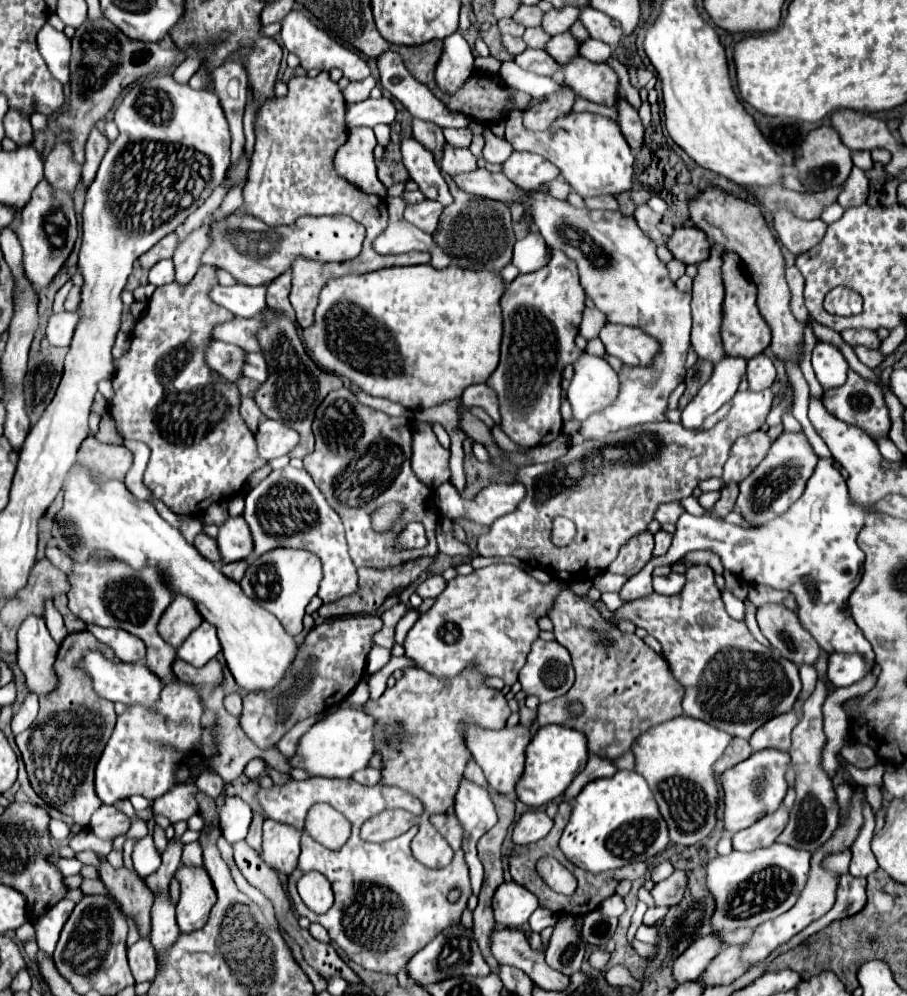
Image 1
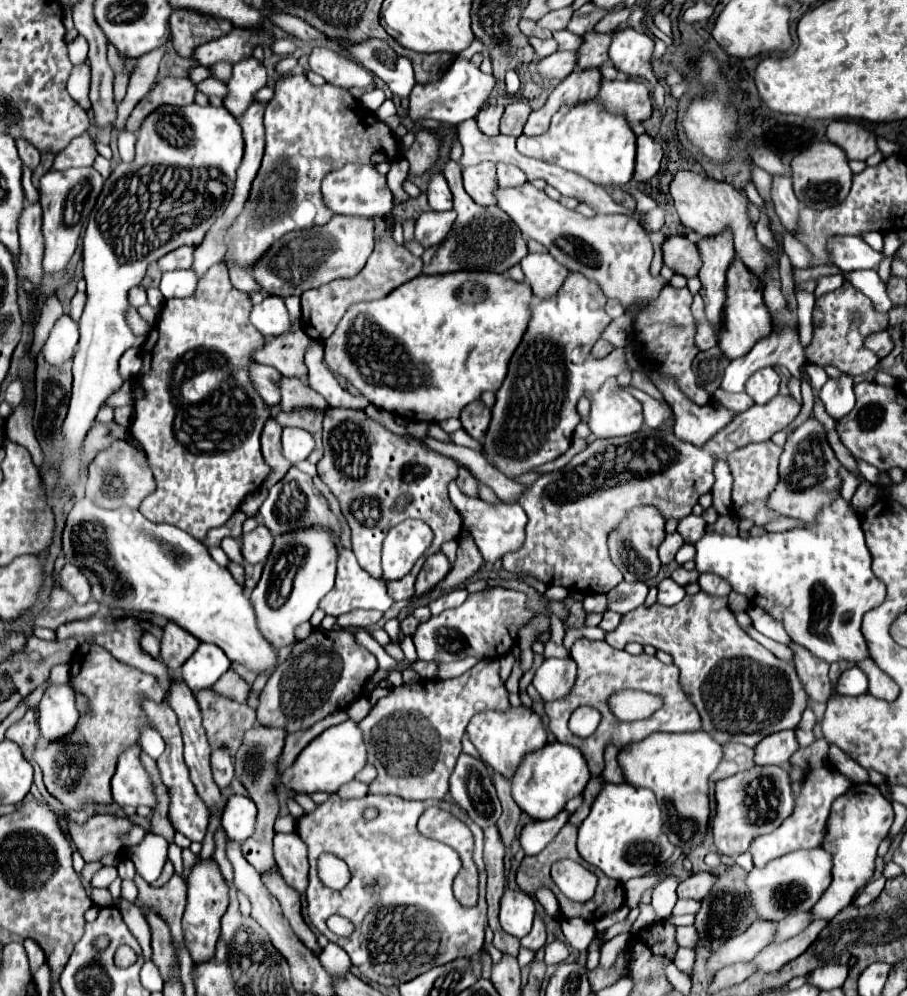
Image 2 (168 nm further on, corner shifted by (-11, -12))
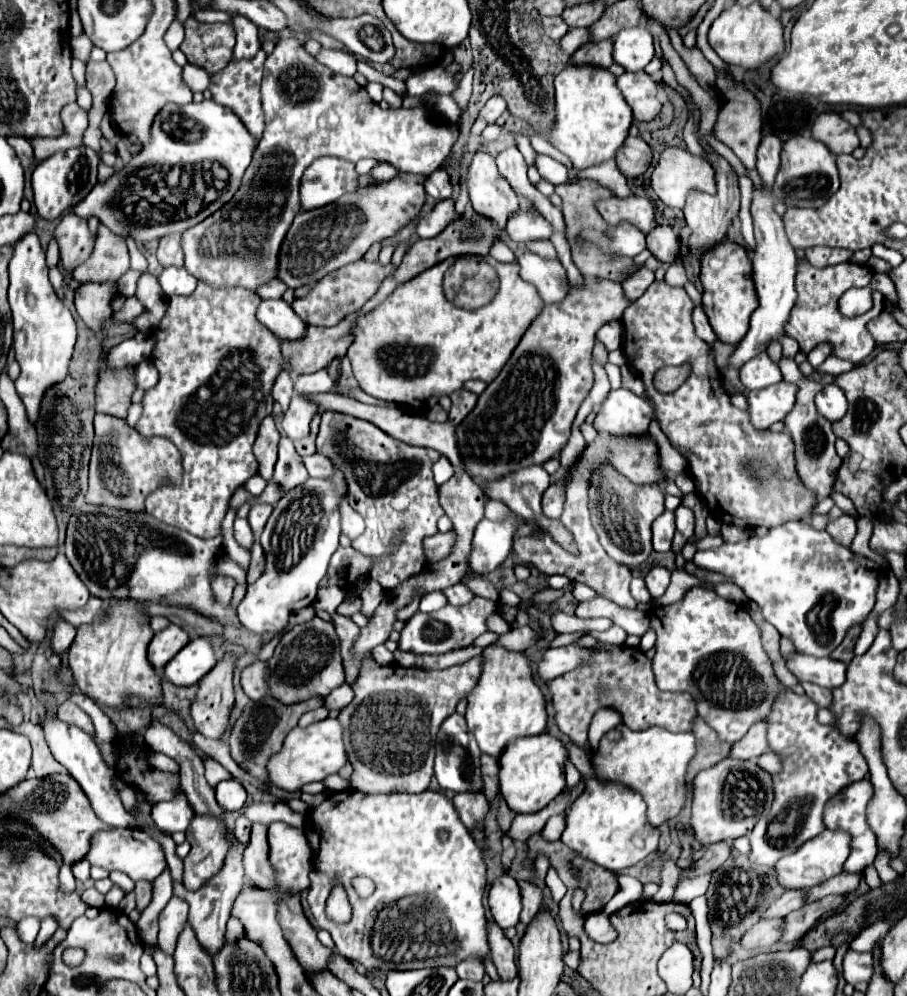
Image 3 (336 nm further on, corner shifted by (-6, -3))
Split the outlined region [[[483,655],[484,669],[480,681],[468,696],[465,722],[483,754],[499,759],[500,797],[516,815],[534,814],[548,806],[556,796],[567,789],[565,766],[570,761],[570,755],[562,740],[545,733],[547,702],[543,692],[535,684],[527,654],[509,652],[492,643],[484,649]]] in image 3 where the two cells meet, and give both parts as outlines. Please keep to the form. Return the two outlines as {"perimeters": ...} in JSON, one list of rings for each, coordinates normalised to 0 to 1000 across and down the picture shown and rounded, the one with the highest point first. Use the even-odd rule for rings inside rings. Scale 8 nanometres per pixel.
{"perimeters":[[[[542,646],[534,652],[533,658],[534,672],[516,699],[513,725],[533,757],[551,762],[562,744],[601,736],[603,705],[590,687],[580,656],[561,655]]],[[[603,736],[562,744],[550,762],[551,800],[571,817],[589,817],[625,792],[623,769],[628,764],[624,747]]]]}

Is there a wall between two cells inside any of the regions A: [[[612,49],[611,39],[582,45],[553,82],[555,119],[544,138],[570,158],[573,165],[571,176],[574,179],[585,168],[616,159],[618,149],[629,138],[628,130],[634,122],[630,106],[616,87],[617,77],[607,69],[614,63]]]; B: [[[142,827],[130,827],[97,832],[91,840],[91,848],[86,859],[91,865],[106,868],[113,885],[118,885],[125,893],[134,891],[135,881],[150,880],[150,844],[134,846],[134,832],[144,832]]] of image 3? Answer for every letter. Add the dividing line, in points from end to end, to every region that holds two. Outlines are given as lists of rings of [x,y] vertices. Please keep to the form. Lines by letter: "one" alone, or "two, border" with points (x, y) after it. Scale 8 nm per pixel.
A: two, border (568, 65), (588, 64), (606, 69)
B: two, border (110, 872), (117, 869), (127, 873), (135, 880)

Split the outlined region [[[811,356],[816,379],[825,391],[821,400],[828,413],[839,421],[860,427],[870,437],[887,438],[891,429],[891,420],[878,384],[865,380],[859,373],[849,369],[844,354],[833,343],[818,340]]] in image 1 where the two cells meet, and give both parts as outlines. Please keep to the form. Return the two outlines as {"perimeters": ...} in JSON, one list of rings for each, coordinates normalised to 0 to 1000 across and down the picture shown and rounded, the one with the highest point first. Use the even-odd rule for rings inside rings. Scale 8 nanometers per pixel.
{"perimeters":[[[[902,341],[894,357],[900,381],[907,393],[929,387],[936,367],[931,355],[921,345]]],[[[940,370],[935,371],[934,381],[929,387],[912,391],[905,402],[913,415],[925,423],[948,429],[959,439],[978,440],[982,431],[982,422],[972,392],[968,389],[968,386],[954,382]]]]}

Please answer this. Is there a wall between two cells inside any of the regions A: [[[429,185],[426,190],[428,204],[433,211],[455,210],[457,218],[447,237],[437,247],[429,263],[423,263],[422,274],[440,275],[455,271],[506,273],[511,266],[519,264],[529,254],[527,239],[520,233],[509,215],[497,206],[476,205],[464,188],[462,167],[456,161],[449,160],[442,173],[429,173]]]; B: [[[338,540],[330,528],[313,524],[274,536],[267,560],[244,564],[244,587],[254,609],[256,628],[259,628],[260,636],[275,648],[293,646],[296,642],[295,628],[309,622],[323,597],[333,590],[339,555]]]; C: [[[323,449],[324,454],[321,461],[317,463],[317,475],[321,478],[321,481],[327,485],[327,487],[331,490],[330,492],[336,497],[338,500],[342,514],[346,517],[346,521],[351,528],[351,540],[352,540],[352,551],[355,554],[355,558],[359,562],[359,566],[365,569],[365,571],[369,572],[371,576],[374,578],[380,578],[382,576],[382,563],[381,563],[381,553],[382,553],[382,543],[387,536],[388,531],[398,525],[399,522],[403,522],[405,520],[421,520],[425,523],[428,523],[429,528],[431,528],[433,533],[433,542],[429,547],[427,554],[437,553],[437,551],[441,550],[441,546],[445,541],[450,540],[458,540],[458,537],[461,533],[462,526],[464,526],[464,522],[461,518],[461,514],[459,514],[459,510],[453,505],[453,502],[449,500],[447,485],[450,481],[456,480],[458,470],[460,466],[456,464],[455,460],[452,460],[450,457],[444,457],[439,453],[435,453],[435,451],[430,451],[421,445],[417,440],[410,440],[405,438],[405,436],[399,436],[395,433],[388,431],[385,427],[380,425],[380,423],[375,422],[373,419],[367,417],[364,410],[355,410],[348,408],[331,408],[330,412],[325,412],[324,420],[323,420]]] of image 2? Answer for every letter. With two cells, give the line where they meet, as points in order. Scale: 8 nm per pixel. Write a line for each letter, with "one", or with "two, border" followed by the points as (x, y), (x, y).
A: two, border (441, 174), (444, 176), (452, 194), (453, 209)
B: two, border (264, 562), (260, 577), (249, 593)
C: one

